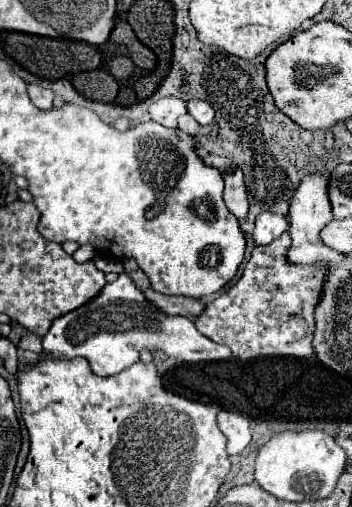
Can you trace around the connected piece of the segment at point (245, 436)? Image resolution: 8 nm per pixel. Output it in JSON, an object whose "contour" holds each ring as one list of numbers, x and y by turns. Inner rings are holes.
{"contour":[[221,410,217,414,217,424,219,424,219,430,227,438,227,452,229,454,241,454,243,448,251,442,249,420,243,414]]}

